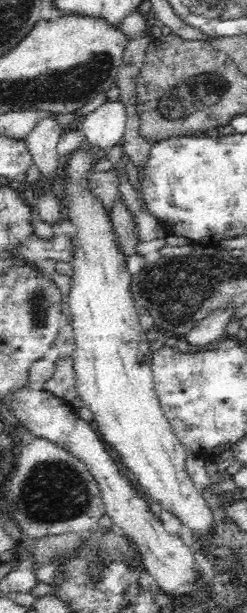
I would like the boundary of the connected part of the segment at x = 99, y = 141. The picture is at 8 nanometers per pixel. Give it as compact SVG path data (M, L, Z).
M119 98L116 101L106 100L92 113L88 113L78 126L94 151L104 154L113 145L122 143L127 119L126 102Z

